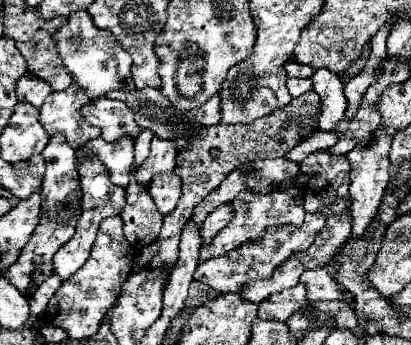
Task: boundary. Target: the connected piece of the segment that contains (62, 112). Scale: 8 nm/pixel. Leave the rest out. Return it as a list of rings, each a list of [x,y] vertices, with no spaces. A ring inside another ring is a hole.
[[[77,84],[69,86],[69,90],[53,92],[41,106],[41,124],[45,126],[49,136],[63,132],[69,146],[77,150],[85,142],[101,136],[101,130],[97,130],[97,126],[89,124],[83,118],[81,108],[85,104],[89,104],[89,98]]]

